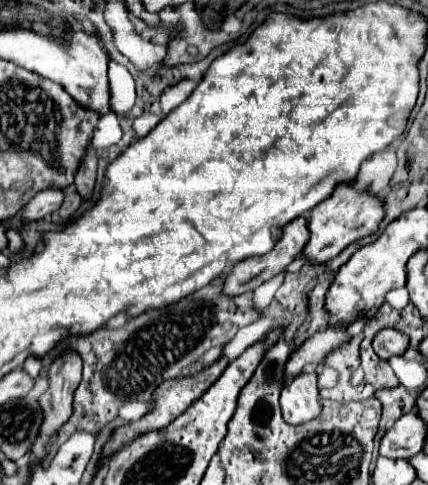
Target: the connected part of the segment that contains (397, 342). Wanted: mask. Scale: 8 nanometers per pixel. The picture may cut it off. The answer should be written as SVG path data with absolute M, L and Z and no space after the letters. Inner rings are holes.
M383 328L373 338L373 350L381 360L389 360L391 356L401 356L407 350L407 344L409 338L395 328Z

